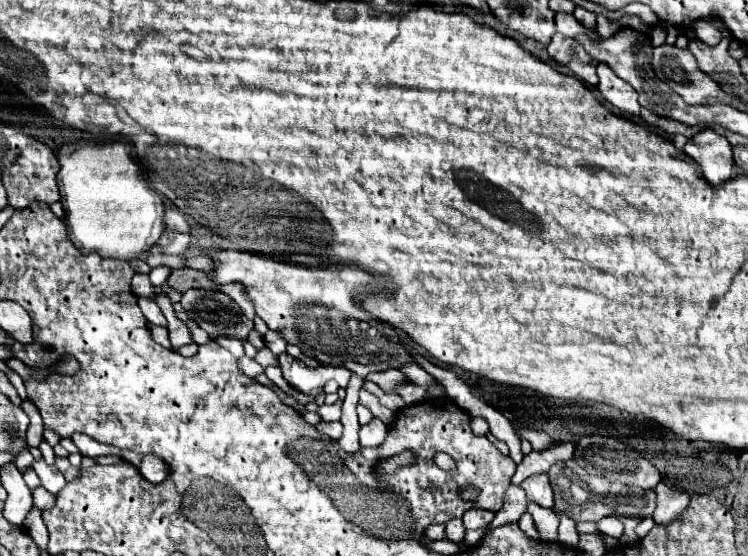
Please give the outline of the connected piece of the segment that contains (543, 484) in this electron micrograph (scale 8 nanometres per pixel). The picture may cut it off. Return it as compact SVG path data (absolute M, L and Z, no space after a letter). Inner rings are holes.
M531 475L527 477L521 487L527 493L527 499L541 505L541 507L549 507L553 509L553 489L549 485L549 477L547 475Z

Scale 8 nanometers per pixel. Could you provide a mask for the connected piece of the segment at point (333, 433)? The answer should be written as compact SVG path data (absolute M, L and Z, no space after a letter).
M337 421L337 423L319 423L317 427L315 427L319 433L323 433L323 435L327 435L329 439L339 439L341 437L341 433L343 433L343 425Z

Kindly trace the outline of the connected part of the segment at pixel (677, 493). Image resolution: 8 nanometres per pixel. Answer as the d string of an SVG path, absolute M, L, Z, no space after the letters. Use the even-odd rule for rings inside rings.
M659 483L655 487L655 493L657 493L657 507L653 511L653 519L657 525L669 525L689 505L689 495L679 487Z

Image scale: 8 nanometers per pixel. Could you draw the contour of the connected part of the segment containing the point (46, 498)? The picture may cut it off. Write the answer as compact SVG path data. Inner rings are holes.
M37 487L37 489L33 489L33 505L41 511L51 509L55 505L55 495L47 493L47 489L43 489L43 487Z

